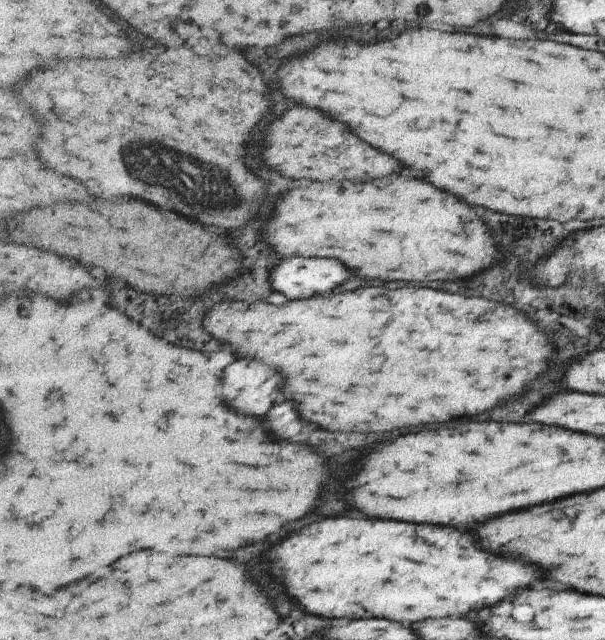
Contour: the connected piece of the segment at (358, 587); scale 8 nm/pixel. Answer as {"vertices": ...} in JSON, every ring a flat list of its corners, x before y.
{"vertices":[[337,516,309,524,295,534,289,534,281,544,273,546,265,558,271,564,271,574,279,578,287,594,309,614,329,618,389,618,401,624,421,622,427,618,465,616,485,606,513,596,519,588,531,586,541,578,537,566,529,566,523,560,507,560,493,556,475,546,469,536,461,536,459,530,447,526,407,524,395,520,351,518]]}

